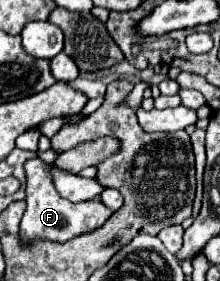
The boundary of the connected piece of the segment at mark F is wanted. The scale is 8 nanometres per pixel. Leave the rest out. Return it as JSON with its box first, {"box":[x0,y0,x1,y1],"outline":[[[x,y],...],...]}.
{"box":[19,159,111,245],"outline":[[[29,159],[25,161],[25,175],[27,175],[27,185],[25,185],[25,201],[27,201],[27,211],[21,219],[21,229],[19,229],[19,237],[23,245],[31,245],[37,239],[47,239],[47,241],[67,241],[75,235],[93,231],[97,227],[101,227],[109,217],[111,211],[101,203],[101,201],[83,201],[83,203],[71,203],[63,197],[59,197],[59,193],[55,191],[51,177],[47,173],[47,163],[43,163],[41,159]]]}

